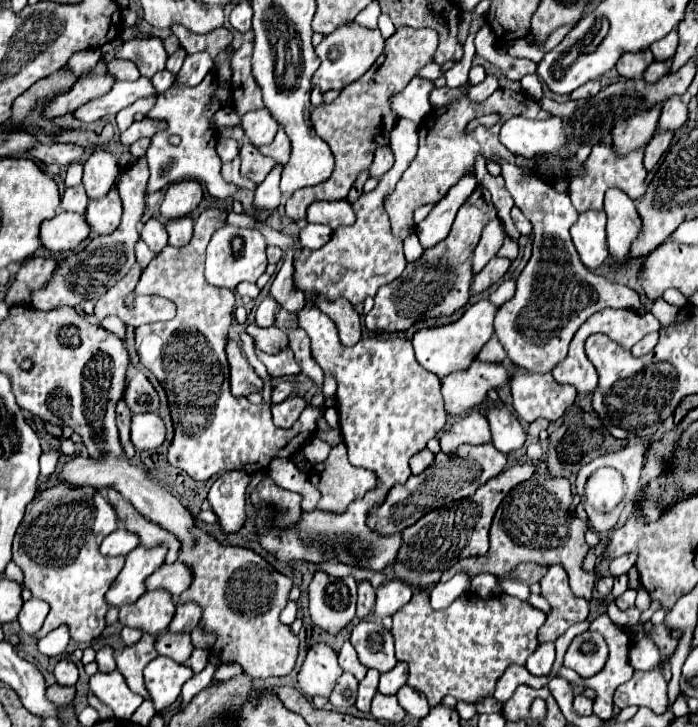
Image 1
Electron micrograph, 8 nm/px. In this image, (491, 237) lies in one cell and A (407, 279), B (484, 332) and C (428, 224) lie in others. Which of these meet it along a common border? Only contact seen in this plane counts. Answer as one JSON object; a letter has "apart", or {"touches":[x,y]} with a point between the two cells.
{"A":{"touches":[477,243]},"B":"apart","C":"apart"}

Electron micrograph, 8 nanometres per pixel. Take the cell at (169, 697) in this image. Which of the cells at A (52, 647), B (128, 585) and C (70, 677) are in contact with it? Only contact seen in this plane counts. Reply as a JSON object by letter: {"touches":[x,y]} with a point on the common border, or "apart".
{"A":"apart","B":"apart","C":"apart"}

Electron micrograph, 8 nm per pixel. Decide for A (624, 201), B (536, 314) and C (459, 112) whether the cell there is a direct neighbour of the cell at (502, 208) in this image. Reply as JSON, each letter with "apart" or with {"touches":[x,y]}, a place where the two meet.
{"A":"apart","B":{"touches":[507,190]},"C":{"touches":[475,159]}}

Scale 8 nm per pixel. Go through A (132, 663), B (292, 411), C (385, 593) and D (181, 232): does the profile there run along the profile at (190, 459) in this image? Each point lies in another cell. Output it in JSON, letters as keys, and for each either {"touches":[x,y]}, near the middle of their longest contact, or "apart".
{"A":"apart","B":{"touches":[283,427]},"C":"apart","D":{"touches":[174,246]}}

